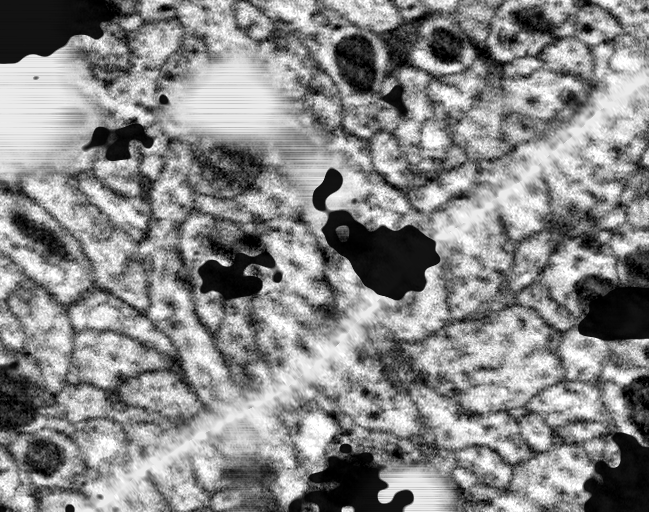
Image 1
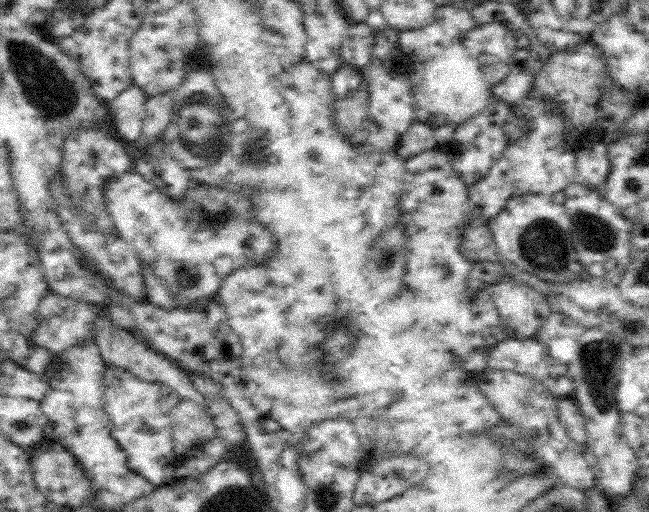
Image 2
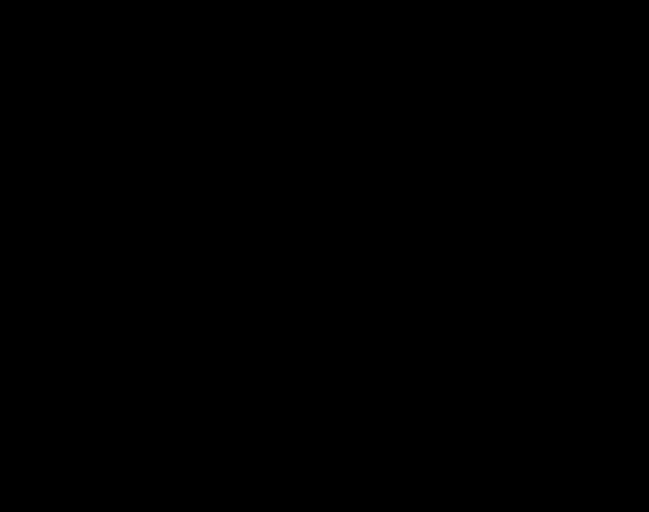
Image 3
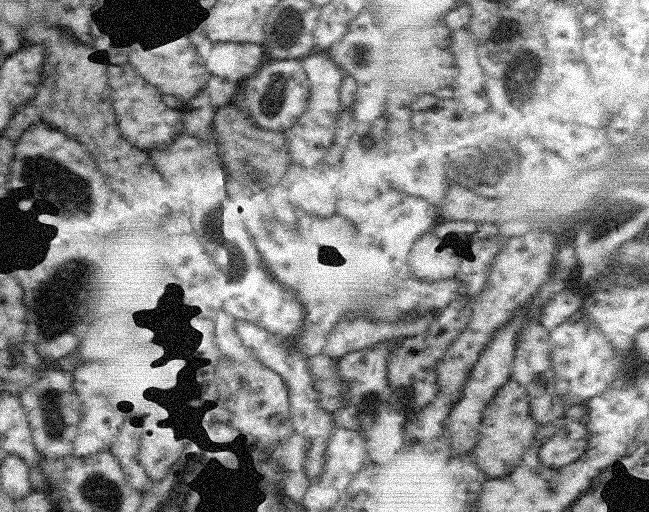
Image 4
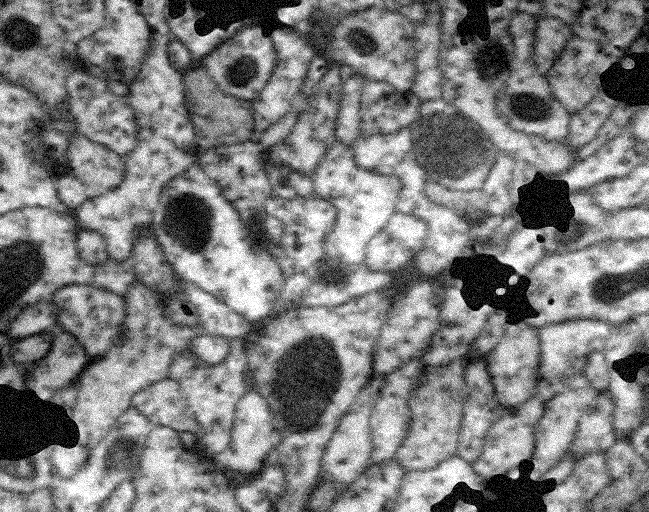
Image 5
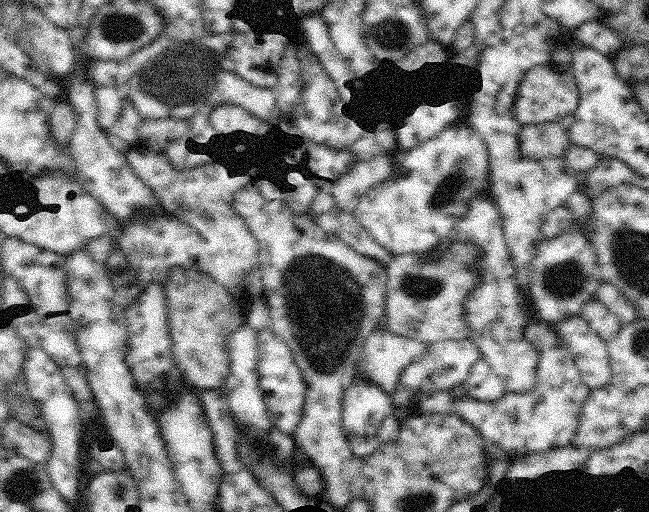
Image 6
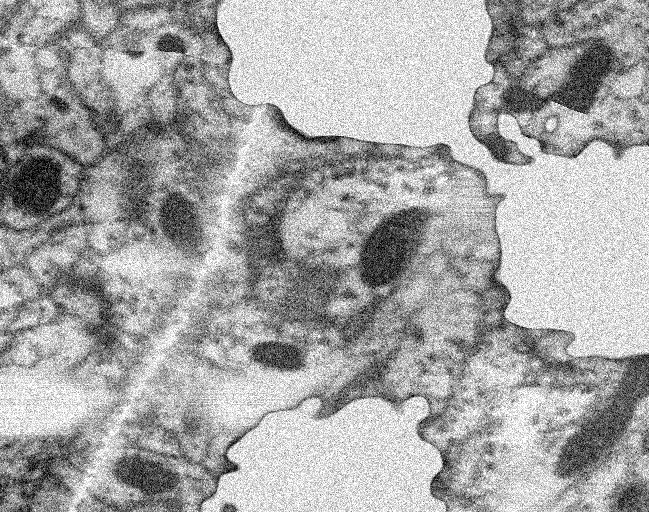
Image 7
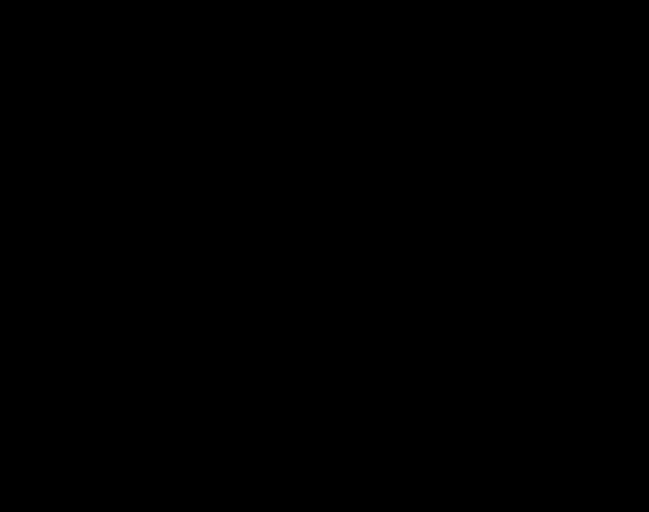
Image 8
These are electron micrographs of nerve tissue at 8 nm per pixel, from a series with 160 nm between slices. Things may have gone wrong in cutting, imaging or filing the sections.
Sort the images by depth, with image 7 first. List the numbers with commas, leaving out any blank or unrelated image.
7, 2, 1, 4, 5, 6

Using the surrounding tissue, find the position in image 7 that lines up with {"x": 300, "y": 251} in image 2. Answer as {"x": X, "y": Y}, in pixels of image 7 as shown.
{"x": 284, "y": 223}

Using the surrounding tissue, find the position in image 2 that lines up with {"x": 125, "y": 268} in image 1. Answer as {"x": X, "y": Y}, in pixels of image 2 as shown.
{"x": 97, "y": 238}

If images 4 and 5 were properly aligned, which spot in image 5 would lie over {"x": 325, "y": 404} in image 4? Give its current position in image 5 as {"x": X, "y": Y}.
{"x": 260, "y": 372}

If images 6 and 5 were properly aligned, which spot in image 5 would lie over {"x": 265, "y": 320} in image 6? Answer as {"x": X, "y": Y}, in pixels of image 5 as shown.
{"x": 366, "y": 399}

